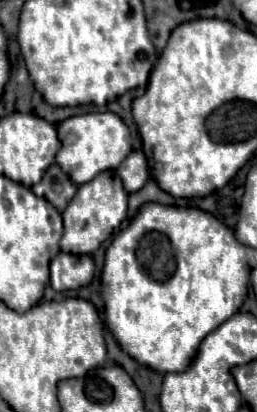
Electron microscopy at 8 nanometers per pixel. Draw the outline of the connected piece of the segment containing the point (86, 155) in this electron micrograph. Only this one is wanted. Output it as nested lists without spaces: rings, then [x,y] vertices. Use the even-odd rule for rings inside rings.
[[[91,112],[91,114],[71,116],[57,124],[57,132],[63,146],[57,152],[55,160],[71,176],[75,184],[85,184],[103,170],[109,170],[109,168],[115,170],[131,152],[129,128],[113,112]]]

